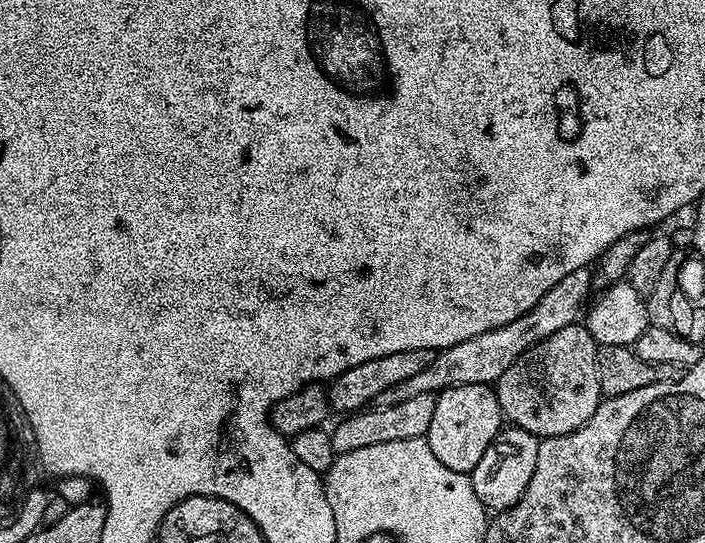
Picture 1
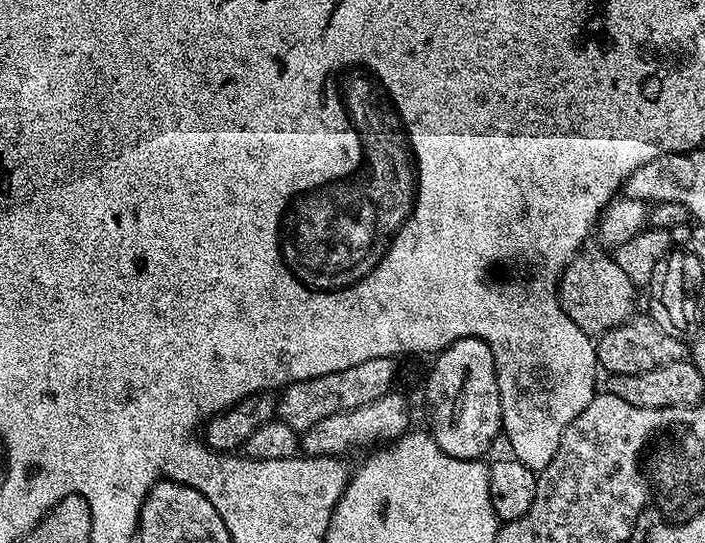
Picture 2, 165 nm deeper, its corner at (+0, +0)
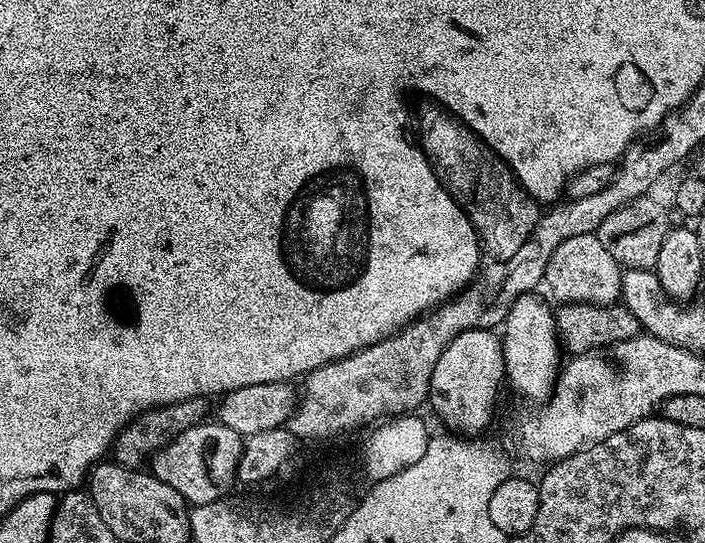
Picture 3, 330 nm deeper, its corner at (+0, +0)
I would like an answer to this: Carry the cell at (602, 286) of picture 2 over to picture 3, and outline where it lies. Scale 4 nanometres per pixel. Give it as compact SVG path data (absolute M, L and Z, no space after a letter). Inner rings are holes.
M582 234L578 238L566 238L550 254L542 284L560 304L615 304L620 300L621 271L620 264L610 258L595 234Z

